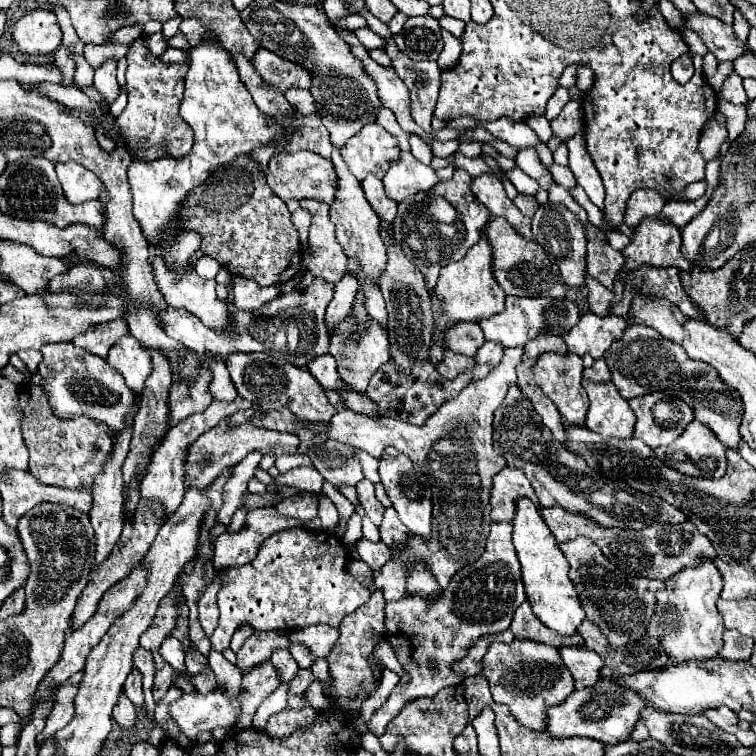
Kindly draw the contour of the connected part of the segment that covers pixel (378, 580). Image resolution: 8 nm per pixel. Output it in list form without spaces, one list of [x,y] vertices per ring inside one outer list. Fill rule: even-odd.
[[[388,561],[374,577],[374,587],[382,591],[386,601],[406,599],[406,569],[400,561]]]

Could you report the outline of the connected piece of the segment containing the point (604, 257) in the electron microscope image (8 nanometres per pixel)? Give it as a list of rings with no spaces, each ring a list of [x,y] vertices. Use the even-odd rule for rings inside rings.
[[[594,225],[586,227],[588,235],[588,275],[600,281],[606,289],[612,289],[614,277],[624,265],[624,255],[614,251],[606,241],[606,233],[596,229]]]

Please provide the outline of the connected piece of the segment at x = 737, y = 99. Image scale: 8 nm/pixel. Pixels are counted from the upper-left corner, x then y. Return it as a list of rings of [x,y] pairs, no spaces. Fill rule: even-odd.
[[[734,73],[734,75],[730,75],[726,81],[724,81],[724,85],[722,85],[722,89],[720,89],[720,95],[726,99],[726,101],[730,101],[732,105],[746,105],[748,103],[748,95],[746,95],[746,91],[744,91],[744,87],[742,87],[742,79]]]

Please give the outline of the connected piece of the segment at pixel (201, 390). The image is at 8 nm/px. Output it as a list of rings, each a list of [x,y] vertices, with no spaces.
[[[200,367],[192,385],[184,379],[174,379],[168,391],[168,409],[170,409],[170,425],[178,425],[182,419],[202,413],[212,403],[212,393],[208,385],[212,381],[210,369]]]

